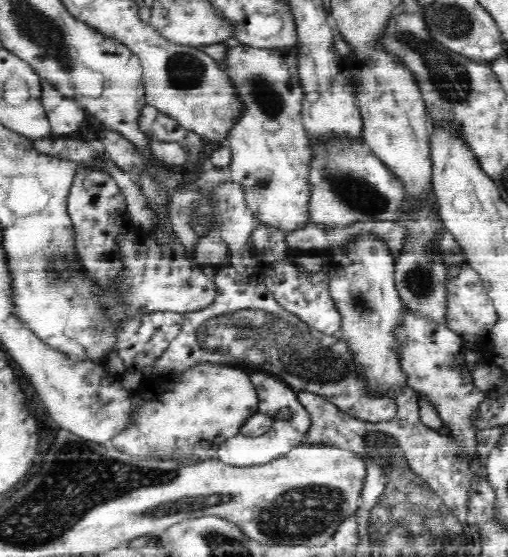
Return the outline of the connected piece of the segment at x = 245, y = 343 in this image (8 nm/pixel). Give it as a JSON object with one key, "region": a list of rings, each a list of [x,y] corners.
{"region":[[[225,170],[225,174],[227,178],[221,180],[204,197],[204,204],[208,208],[208,213],[199,213],[199,209],[195,209],[190,222],[197,237],[210,235],[211,232],[216,231],[228,248],[230,254],[229,264],[223,265],[214,277],[215,283],[219,287],[219,296],[209,308],[185,313],[186,320],[181,332],[155,360],[152,360],[142,368],[141,372],[145,378],[153,381],[154,377],[159,376],[159,374],[173,375],[181,369],[198,362],[216,362],[227,366],[243,366],[243,370],[261,370],[261,372],[267,372],[267,374],[275,374],[275,378],[283,380],[286,385],[289,385],[296,392],[309,391],[324,396],[338,410],[342,410],[349,416],[358,417],[359,420],[373,423],[393,420],[396,415],[393,395],[385,396],[385,398],[368,398],[368,396],[364,396],[344,342],[339,342],[338,337],[309,330],[296,316],[287,312],[275,300],[269,288],[264,285],[261,276],[264,273],[265,266],[261,265],[257,260],[253,260],[248,254],[249,232],[254,226],[259,224],[247,210],[244,203],[243,188],[237,182],[233,182],[228,178],[228,170]]]}

